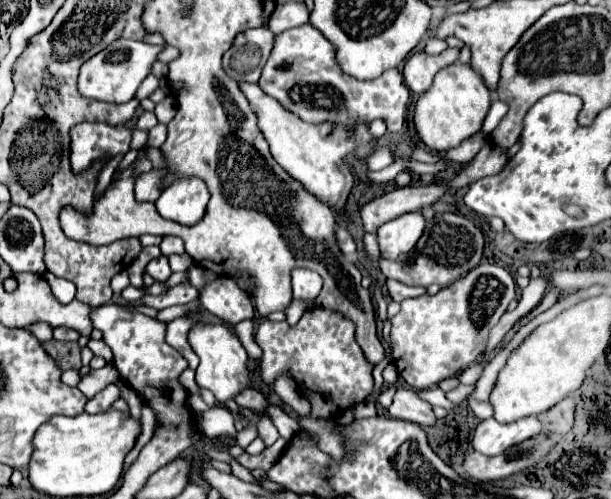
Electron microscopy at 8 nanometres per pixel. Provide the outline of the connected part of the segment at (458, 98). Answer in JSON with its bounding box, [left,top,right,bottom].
[412,63,492,153]

